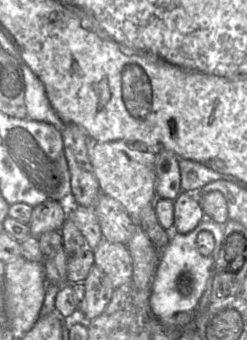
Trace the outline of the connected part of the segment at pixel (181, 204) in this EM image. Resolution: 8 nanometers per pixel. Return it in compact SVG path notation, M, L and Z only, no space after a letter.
M182 191L174 200L174 224L172 232L186 234L194 230L205 218L198 196Z

